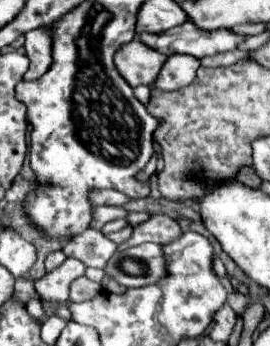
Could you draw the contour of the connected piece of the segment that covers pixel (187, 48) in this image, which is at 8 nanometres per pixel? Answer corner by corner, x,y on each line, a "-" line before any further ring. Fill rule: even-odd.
186,21
180,27
174,27
164,33
140,33
140,41
164,55
192,55
192,57
208,57
216,55
220,51
232,51
244,37
228,31
228,29
216,29
216,31
202,31
192,21

